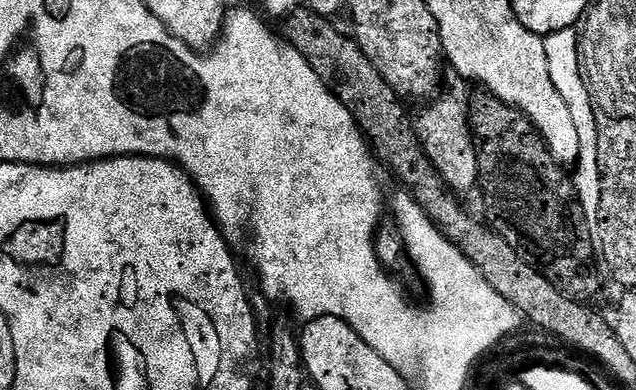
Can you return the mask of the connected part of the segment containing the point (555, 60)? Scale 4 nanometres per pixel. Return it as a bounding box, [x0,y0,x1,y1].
[543,29,601,215]

